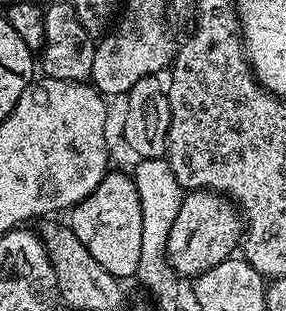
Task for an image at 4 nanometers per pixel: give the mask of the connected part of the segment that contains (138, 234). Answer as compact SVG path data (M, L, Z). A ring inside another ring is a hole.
M116 169L110 170L103 177L103 181L95 185L91 194L83 197L83 201L79 201L76 207L72 208L69 217L67 223L72 227L75 237L83 241L87 253L91 253L91 257L95 257L95 261L99 261L99 265L103 265L107 273L114 275L118 281L126 281L125 279L129 278L132 280L136 276L139 269L139 249L143 245L143 209L139 201L139 189L133 184L132 174L125 172L124 175Z

